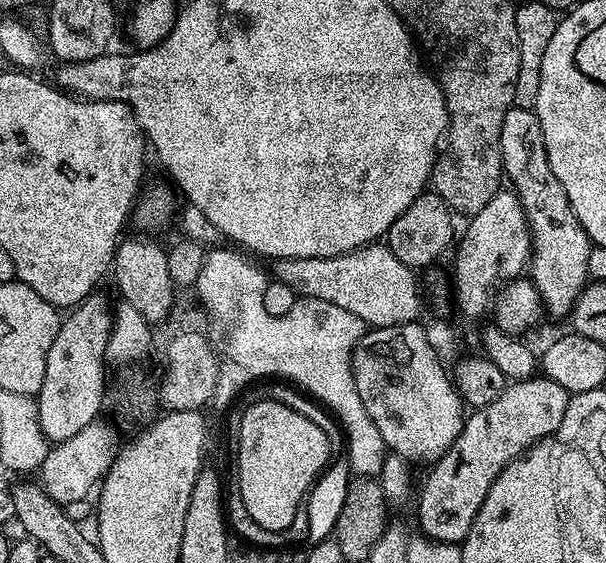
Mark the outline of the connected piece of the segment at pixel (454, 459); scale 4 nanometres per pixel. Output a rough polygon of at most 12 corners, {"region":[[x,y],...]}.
{"region":[[544,375],[472,410],[417,501],[464,541],[506,465],[552,438],[571,394]]}

